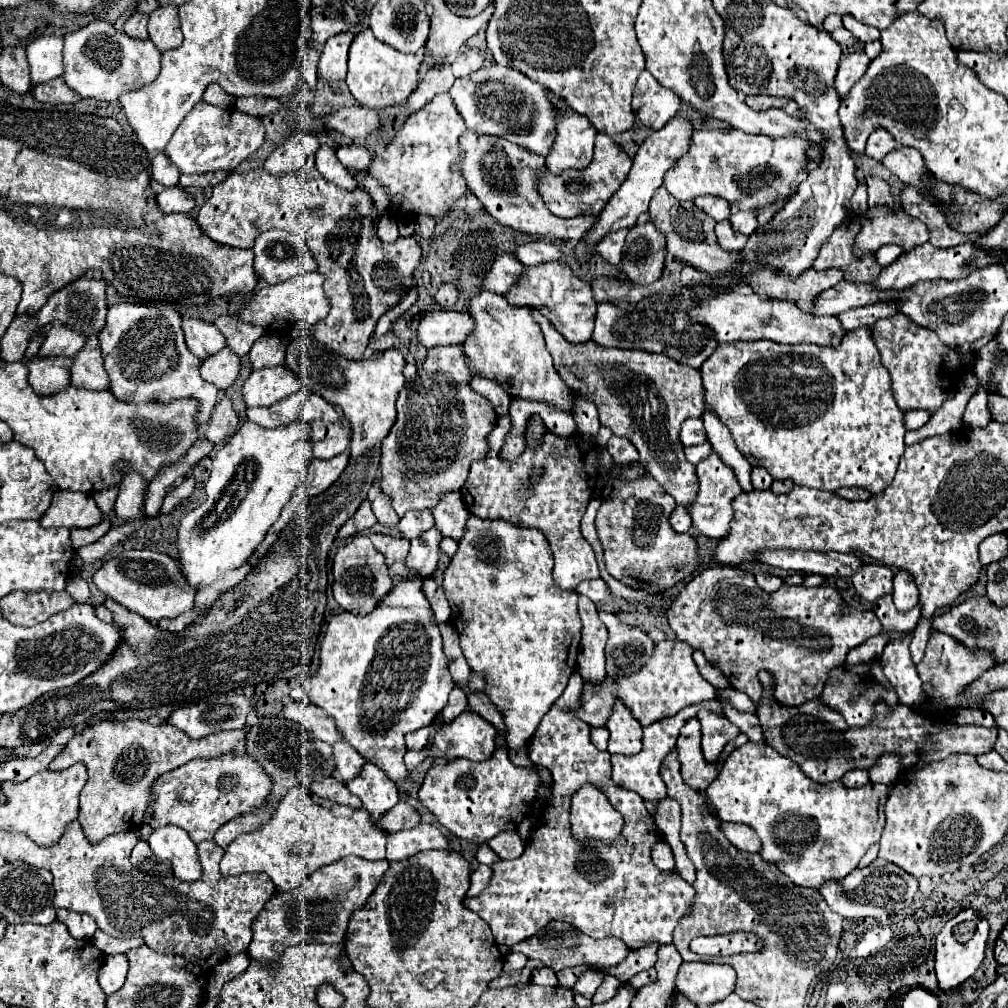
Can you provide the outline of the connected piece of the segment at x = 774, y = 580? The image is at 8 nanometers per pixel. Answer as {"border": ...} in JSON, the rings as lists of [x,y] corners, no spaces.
{"border":[[[756,574],[756,582],[758,582],[758,586],[764,590],[764,592],[768,592],[768,594],[772,594],[772,592],[776,592],[780,586],[782,586],[782,578],[778,578],[778,576],[772,576],[772,574]]]}

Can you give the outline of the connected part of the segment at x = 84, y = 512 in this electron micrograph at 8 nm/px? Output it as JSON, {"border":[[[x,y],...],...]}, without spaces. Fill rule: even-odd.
{"border":[[[58,490],[52,498],[52,506],[42,516],[42,528],[90,528],[102,520],[94,498],[82,492]]]}

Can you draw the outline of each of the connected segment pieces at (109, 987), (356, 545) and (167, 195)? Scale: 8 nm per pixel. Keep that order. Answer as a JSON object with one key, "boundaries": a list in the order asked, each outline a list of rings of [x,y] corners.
{"boundaries":[[[[124,954],[114,956],[114,962],[104,962],[104,966],[100,968],[98,974],[98,982],[100,988],[106,994],[114,994],[116,990],[122,988],[128,971],[128,960]]],[[[356,536],[350,544],[338,550],[334,558],[332,574],[334,574],[334,586],[332,586],[334,598],[346,612],[352,614],[360,614],[360,616],[370,614],[374,608],[382,604],[386,594],[392,590],[392,576],[388,574],[386,558],[372,546],[368,536]]],[[[164,188],[158,196],[158,206],[162,212],[182,212],[182,214],[190,214],[192,208],[196,206],[196,200],[192,194],[188,194],[182,188]]]]}

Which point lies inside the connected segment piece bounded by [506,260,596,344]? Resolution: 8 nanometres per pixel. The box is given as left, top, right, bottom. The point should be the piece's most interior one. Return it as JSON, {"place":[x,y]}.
{"place":[567,301]}

